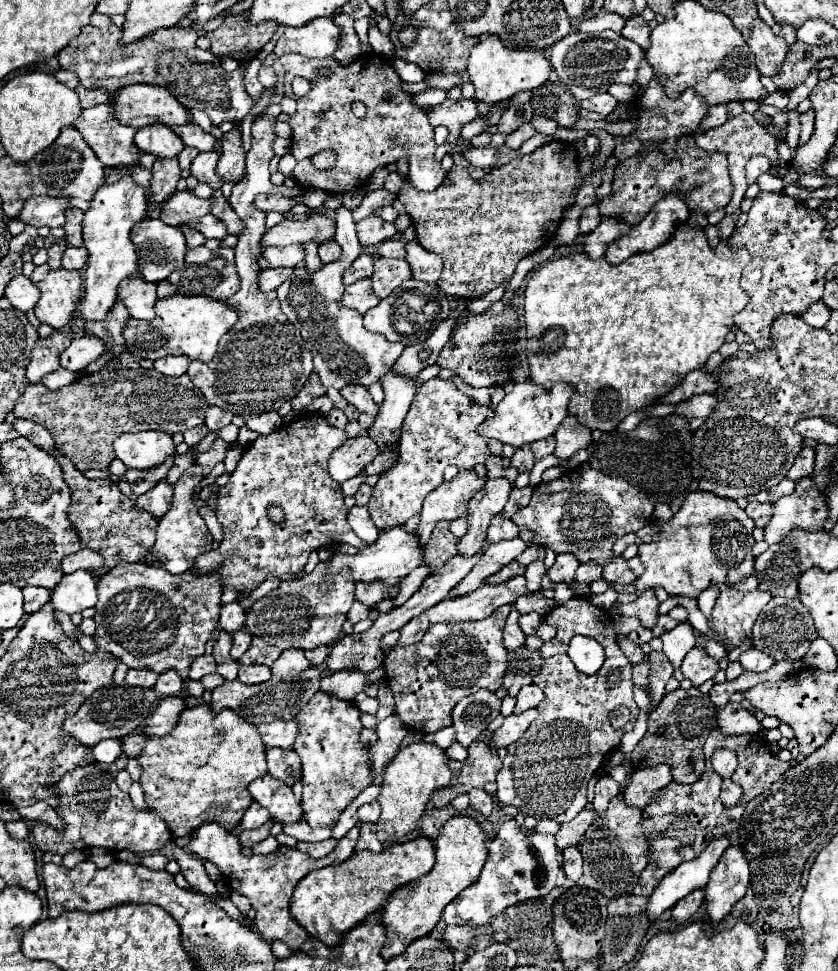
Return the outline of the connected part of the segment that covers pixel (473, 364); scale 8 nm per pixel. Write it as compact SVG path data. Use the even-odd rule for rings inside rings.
M494 302L482 314L472 314L464 310L450 334L448 344L442 348L436 364L440 368L452 370L466 384L474 388L488 386L506 386L510 382L510 368L516 356L516 340L518 340L518 312L504 302Z

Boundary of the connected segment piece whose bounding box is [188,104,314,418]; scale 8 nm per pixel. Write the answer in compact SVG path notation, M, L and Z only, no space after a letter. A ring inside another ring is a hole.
M270 104L268 110L254 122L252 126L252 146L246 156L246 176L234 184L230 206L236 210L240 220L244 220L246 230L238 236L236 246L236 266L242 280L242 286L236 294L232 294L226 304L238 312L238 322L232 326L228 334L220 338L218 352L210 362L192 360L188 368L188 376L192 384L204 394L206 402L218 406L230 414L238 414L242 418L256 416L262 412L278 410L284 402L292 400L296 392L304 386L312 372L312 356L306 350L306 344L294 324L280 310L280 302L276 292L260 292L256 284L256 276L260 274L258 260L262 258L262 236L266 228L266 214L254 208L254 196L258 194L281 193L288 197L298 198L298 187L287 188L272 186L268 164L274 158L272 144L276 140L274 122L282 114L280 104Z

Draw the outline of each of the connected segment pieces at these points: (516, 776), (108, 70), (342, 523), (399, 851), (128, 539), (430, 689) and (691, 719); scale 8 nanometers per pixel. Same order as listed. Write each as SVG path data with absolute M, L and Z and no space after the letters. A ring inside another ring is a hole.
M572 598L560 606L554 606L546 614L546 622L552 624L558 634L540 648L542 666L532 678L536 686L544 690L544 702L538 704L538 720L534 720L528 732L508 746L504 766L498 772L498 800L522 810L524 816L534 816L536 820L552 818L560 824L570 822L586 806L586 788L594 772L604 764L610 752L620 744L620 736L634 728L638 706L634 702L632 690L632 664L618 646L618 636L612 624L612 616L594 606L586 598ZM582 634L594 638L606 650L604 666L588 676L578 672L568 658L568 644L572 636ZM620 672L622 680L618 686L608 686L608 676ZM620 706L628 706L632 718L622 728L612 728L608 714Z
M96 14L90 22L80 30L80 34L58 54L58 62L62 70L76 72L80 76L80 84L86 88L106 88L110 98L116 90L128 84L152 84L164 86L188 108L204 110L210 120L218 126L222 120L240 122L254 108L250 96L242 88L246 68L236 68L234 72L226 72L220 60L196 46L196 30L192 28L162 28L156 30L154 36L138 40L128 46L118 46L120 28L112 26L110 18L104 14Z
M300 414L296 420L284 424L282 428L274 430L268 436L258 436L242 454L238 468L230 476L228 484L220 488L218 498L210 496L206 504L216 512L222 528L224 528L224 540L218 550L206 552L196 558L194 572L220 572L222 586L230 586L236 590L242 588L256 588L260 582L264 582L266 576L284 576L284 574L298 574L308 562L310 552L330 546L330 544L350 544L358 550L362 550L366 544L352 532L346 514L348 508L344 504L344 494L338 482L334 482L328 476L328 458L330 454L340 448L340 444L346 442L346 432L330 426L324 416L320 414ZM278 504L282 506L286 514L286 522L274 524L268 518L268 506Z
M416 838L404 844L390 846L378 854L368 850L356 852L348 862L340 866L326 866L304 876L294 888L290 900L292 918L312 936L334 948L340 944L342 936L362 922L368 914L376 912L378 906L400 886L418 880L428 874L434 866L434 846L428 838Z
M60 454L60 466L72 498L68 506L68 518L78 532L82 548L92 548L104 556L104 568L100 568L100 576L104 576L118 562L142 562L148 554L148 548L154 544L158 518L134 508L134 500L126 498L116 482L88 480L80 470L74 468L68 458L64 458L64 454Z
M500 606L484 620L434 624L418 644L392 650L384 658L386 682L392 688L396 714L412 730L436 732L452 724L452 708L462 696L480 688L498 690L508 668L508 650L502 642L504 622L512 606Z
M698 688L674 690L648 716L648 732L632 752L632 766L636 770L650 768L656 764L668 764L672 778L678 784L692 784L704 772L704 740L710 730L716 728L716 706Z

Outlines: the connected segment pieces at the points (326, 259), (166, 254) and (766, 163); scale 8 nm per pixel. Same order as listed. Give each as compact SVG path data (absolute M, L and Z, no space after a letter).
M332 240L332 242L326 242L326 244L320 244L318 248L318 254L320 254L320 260L324 264L330 264L330 262L336 262L340 258L340 252L342 248Z
M144 218L132 228L132 244L138 254L142 278L148 282L162 282L184 266L186 238L176 226Z
M754 156L752 160L748 160L748 164L746 164L746 180L748 180L748 184L754 184L760 174L770 170L770 166L772 166L772 162L766 156Z

